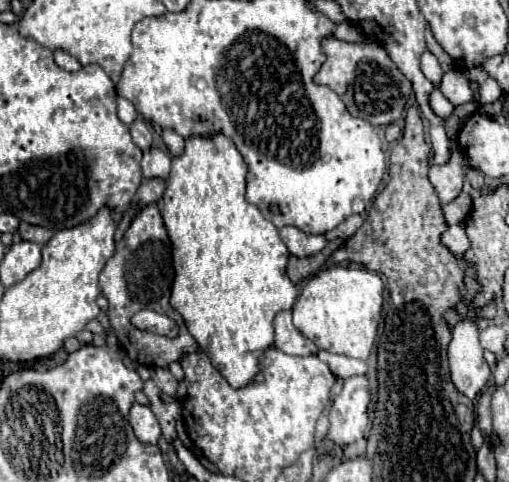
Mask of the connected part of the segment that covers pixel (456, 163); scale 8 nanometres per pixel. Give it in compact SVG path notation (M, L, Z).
M455 151L455 155L451 155L449 163L445 165L433 165L429 169L429 181L435 187L441 205L451 203L463 187L463 163L465 163L465 155L461 151Z

